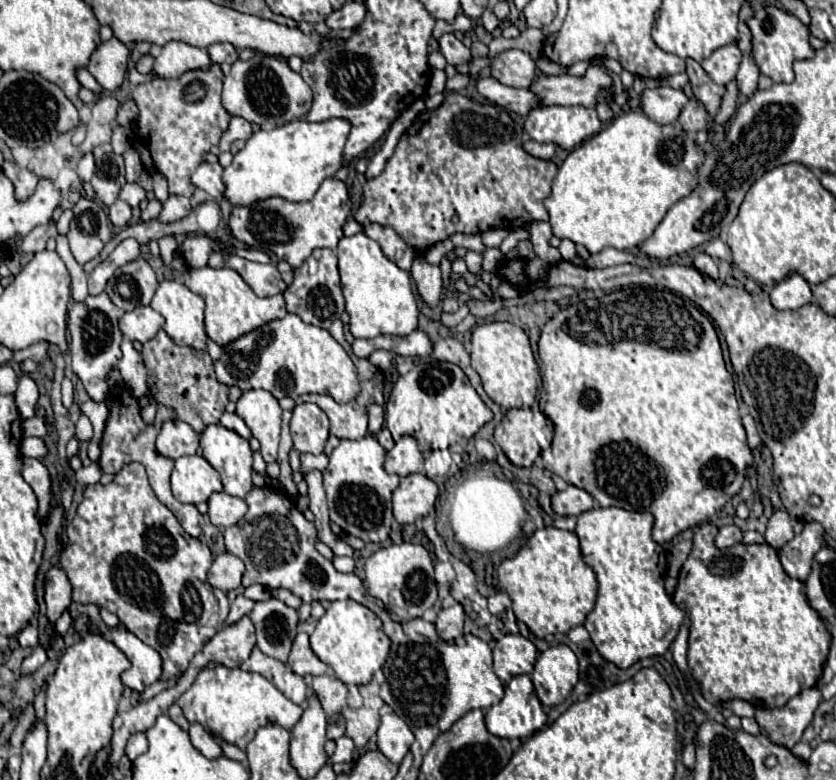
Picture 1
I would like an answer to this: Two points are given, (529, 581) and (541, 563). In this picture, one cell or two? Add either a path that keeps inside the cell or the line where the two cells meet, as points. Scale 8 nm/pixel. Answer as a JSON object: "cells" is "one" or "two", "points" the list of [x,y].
{"cells":"one","points":[[531,571]]}

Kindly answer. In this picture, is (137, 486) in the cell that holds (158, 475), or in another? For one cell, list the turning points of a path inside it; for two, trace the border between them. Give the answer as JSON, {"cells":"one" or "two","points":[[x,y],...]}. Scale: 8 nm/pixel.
{"cells":"two","points":[[114,476],[129,463],[141,463],[146,469],[148,482],[150,482],[155,495],[163,505],[166,505],[173,512],[173,515],[182,525]]}

